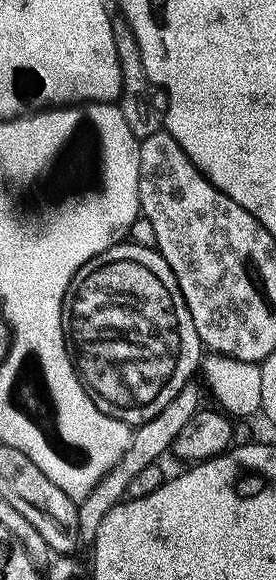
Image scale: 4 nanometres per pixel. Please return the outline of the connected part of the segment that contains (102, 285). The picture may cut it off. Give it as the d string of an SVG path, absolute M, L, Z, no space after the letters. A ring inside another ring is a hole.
M120 243L115 248L103 253L100 257L93 258L85 267L81 267L79 274L72 281L68 289L67 298L64 299L63 321L64 331L67 335L67 344L71 360L74 361L76 370L79 374L79 380L87 389L87 393L97 403L99 410L113 419L132 427L138 427L157 419L186 385L192 384L196 380L195 372L200 372L201 366L205 360L205 346L201 335L197 335L197 327L193 323L193 315L181 295L181 287L169 267L169 263L154 248L146 249L143 245L131 245L132 243Z

